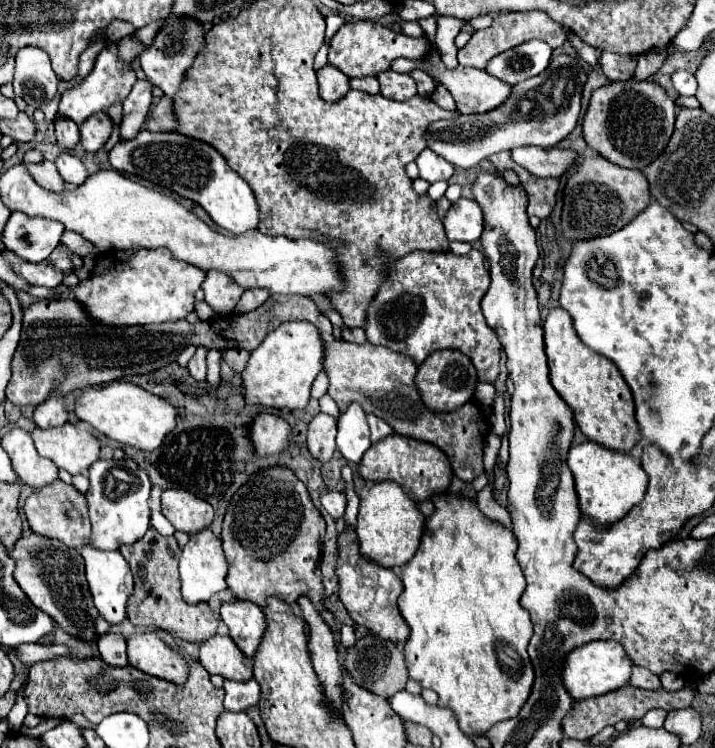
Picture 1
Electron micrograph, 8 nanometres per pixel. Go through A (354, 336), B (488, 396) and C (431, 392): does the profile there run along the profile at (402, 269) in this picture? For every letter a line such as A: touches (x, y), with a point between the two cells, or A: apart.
A: touches (365, 335)
B: touches (486, 381)
C: touches (459, 351)

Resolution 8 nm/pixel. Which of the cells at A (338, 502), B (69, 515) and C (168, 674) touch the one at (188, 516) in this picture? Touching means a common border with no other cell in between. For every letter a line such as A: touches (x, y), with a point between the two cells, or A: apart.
A: apart
B: apart
C: apart

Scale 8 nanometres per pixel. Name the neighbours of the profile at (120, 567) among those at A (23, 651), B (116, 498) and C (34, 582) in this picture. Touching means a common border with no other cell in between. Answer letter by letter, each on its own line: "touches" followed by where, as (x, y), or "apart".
A: apart
B: touches (102, 549)
C: touches (87, 583)

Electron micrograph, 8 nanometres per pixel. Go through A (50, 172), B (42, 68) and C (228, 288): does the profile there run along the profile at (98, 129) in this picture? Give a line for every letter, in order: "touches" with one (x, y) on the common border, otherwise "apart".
A: apart
B: apart
C: apart

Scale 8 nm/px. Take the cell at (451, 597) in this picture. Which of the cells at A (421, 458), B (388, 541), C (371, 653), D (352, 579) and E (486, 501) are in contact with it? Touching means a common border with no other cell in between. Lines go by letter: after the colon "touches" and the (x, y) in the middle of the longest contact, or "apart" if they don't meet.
A: touches (439, 494)
B: touches (418, 547)
C: touches (406, 662)
D: touches (399, 608)
E: touches (491, 519)

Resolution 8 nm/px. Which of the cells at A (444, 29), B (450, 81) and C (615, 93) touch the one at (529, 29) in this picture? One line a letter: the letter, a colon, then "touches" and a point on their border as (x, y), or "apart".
A: touches (457, 57)
B: touches (471, 67)
C: apart

